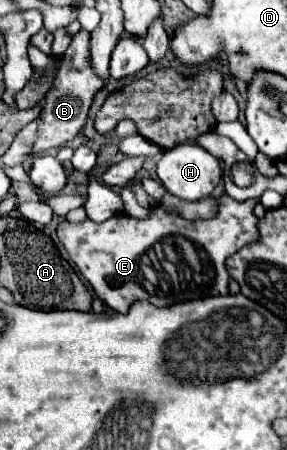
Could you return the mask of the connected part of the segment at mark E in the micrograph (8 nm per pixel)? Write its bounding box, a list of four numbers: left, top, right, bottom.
[57,191,259,313]

